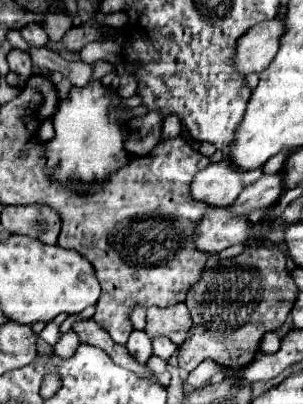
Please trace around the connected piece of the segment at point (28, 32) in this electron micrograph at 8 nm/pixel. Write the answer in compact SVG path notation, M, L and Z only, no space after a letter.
M29 24L27 28L21 30L21 36L25 38L27 44L31 44L33 48L43 48L47 44L47 34L39 24Z

